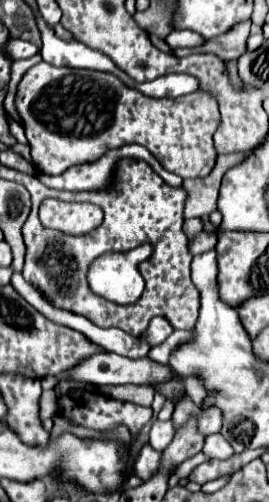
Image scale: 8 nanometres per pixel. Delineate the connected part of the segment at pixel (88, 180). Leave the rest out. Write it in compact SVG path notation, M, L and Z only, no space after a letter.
M129 144L117 150L109 150L101 160L93 162L93 164L83 164L83 166L73 166L67 172L59 174L59 176L47 176L47 174L37 174L37 178L47 186L47 188L55 188L55 190L71 190L71 192L99 192L99 190L107 190L113 184L113 172L117 168L117 160L123 158L133 158L133 160L145 160L169 186L181 186L183 178L179 178L177 174L167 172L157 158L145 150L139 144Z

